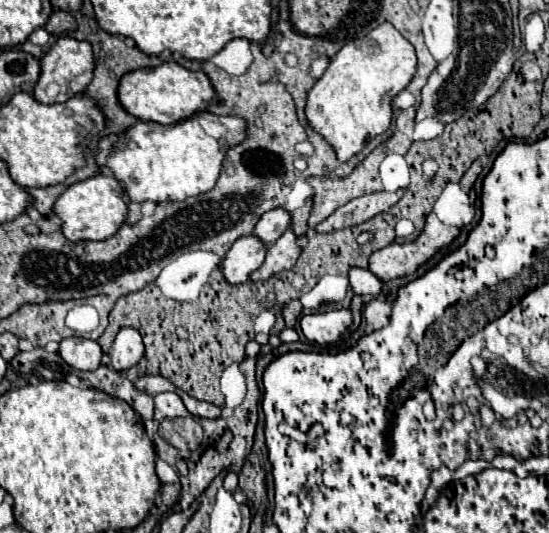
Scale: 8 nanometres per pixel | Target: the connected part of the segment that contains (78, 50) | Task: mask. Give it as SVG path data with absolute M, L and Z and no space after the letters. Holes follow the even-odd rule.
M61 36L53 48L43 56L41 60L41 74L39 74L39 80L35 84L35 90L33 90L33 98L41 104L51 104L51 102L65 102L67 98L71 98L73 94L81 94L85 90L85 86L91 82L93 78L93 52L91 52L91 44L89 42L79 42L75 38L69 38L69 36ZM73 78L75 78L75 92L73 92ZM55 82L59 84L59 96L57 98L49 98L47 96L47 86Z

